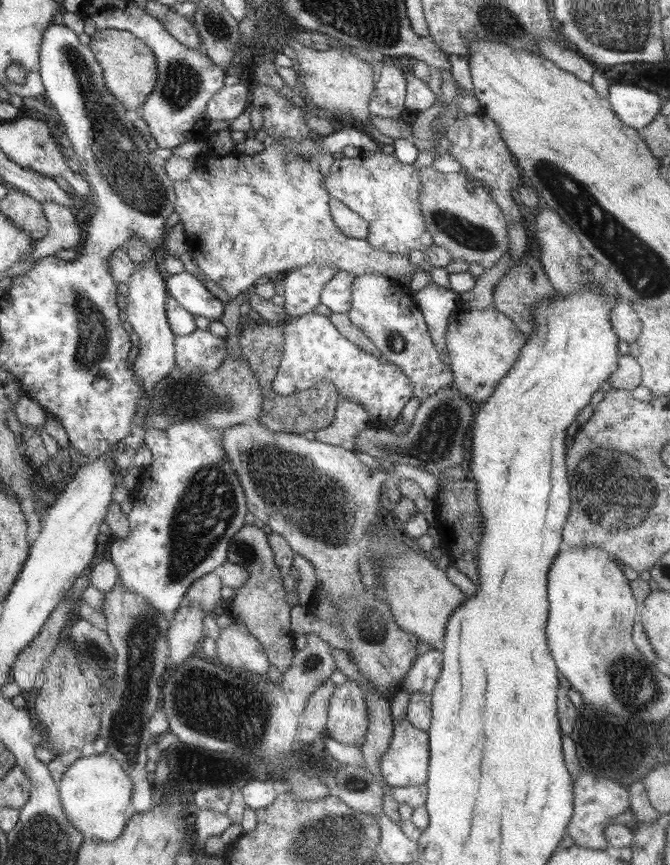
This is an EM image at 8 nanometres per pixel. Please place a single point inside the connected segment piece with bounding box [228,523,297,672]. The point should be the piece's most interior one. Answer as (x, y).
(260, 604)

